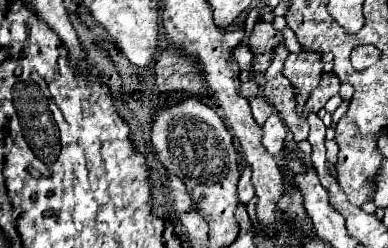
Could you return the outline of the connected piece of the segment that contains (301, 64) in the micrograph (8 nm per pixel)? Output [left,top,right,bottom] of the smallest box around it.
[283,52,323,114]

